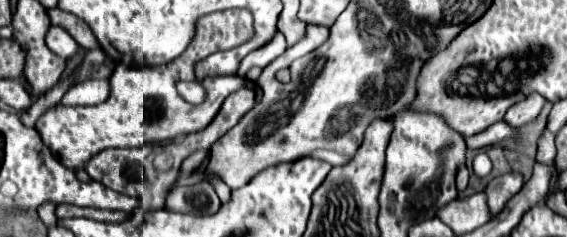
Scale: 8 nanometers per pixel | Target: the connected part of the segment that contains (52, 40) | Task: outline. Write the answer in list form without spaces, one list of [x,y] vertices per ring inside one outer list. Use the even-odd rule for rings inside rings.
[[[50,26],[48,34],[46,34],[46,46],[54,54],[58,54],[58,56],[62,56],[66,60],[74,58],[78,54],[78,48],[80,48],[76,44],[76,40],[64,28],[60,28],[60,26]]]

